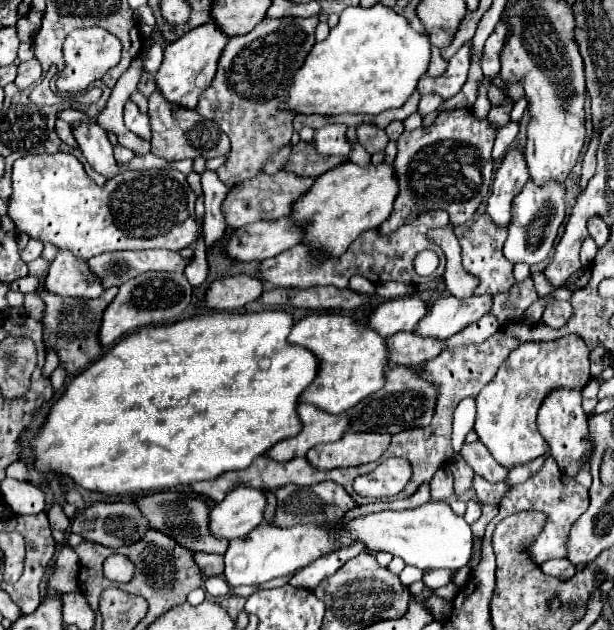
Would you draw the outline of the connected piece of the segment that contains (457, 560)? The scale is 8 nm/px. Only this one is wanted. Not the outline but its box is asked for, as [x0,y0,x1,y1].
[225,501,473,587]

